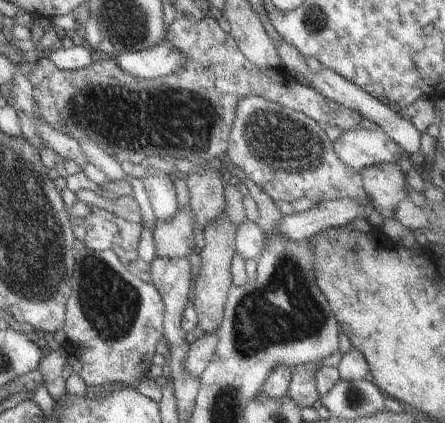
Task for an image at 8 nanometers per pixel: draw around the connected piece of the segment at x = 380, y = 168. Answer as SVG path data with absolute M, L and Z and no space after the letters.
M383 162L359 171L370 207L382 218L392 218L396 205L406 197L407 188L401 170L394 162Z

